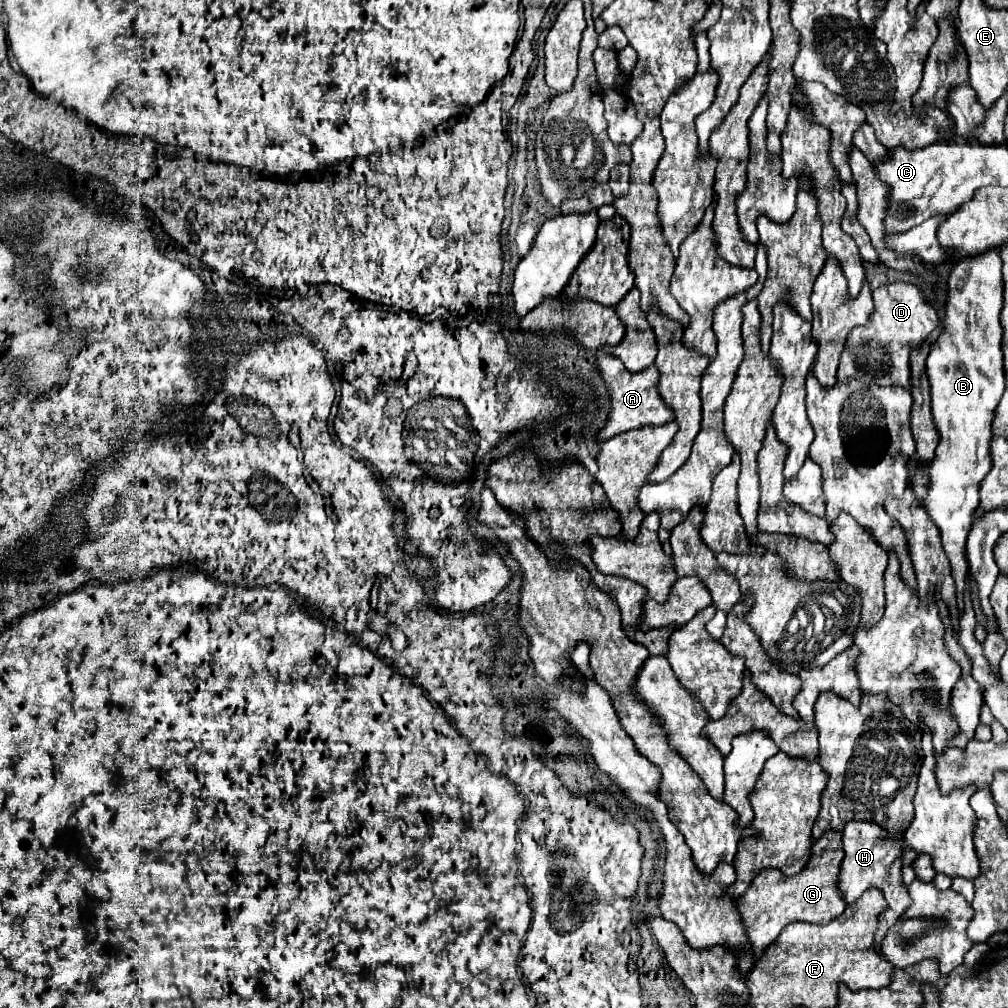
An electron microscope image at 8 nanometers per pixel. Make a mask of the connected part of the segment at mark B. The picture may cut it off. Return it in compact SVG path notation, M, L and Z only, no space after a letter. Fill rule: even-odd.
M996 248L964 258L954 264L948 276L942 332L930 346L926 374L932 392L932 416L940 432L936 458L930 462L930 492L924 508L942 536L944 552L952 564L958 608L966 590L966 538L972 528L972 514L980 506L978 486L992 468L990 426L1004 390L1002 366L1002 262Z

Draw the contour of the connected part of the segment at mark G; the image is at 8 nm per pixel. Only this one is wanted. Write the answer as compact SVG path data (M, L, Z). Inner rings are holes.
M836 830L826 832L820 840L814 842L810 850L810 858L806 868L796 876L784 876L780 870L762 870L740 896L740 916L744 918L744 930L748 930L748 942L752 946L752 956L758 960L762 952L778 938L782 928L790 922L812 922L812 924L828 924L836 916L840 916L846 904L838 896L838 868L844 858L842 850L842 834Z

